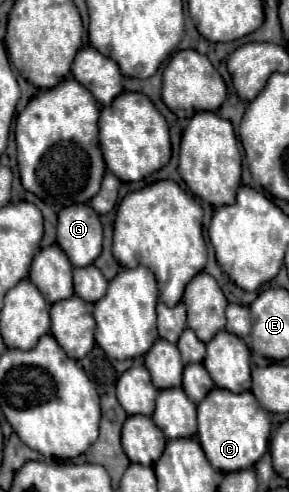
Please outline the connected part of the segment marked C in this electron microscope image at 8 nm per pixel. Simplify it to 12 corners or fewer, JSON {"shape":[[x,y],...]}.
{"shape":[[214,388],[198,404],[198,440],[220,472],[268,450],[270,414],[252,392]]}

